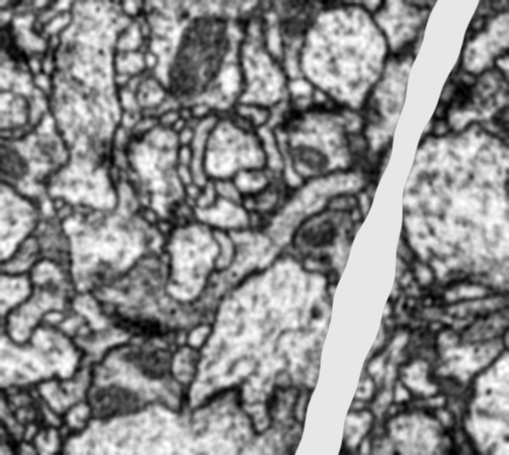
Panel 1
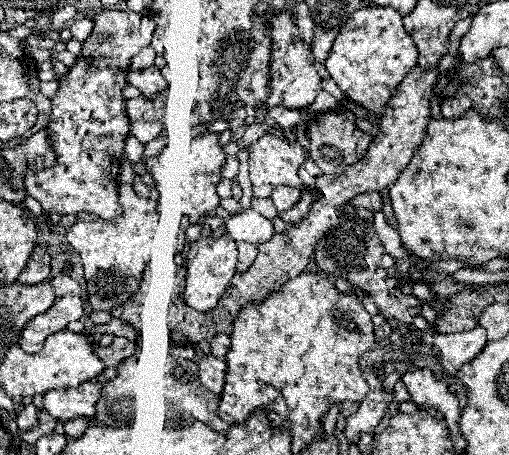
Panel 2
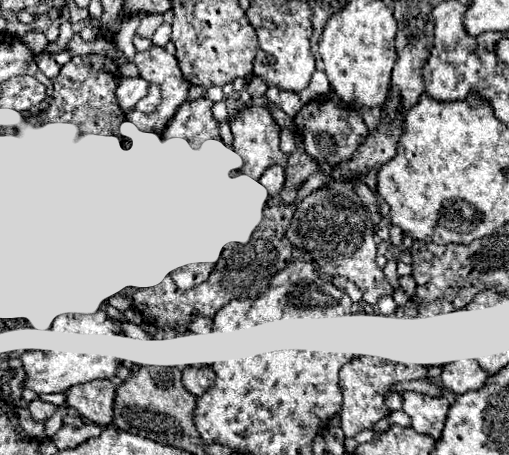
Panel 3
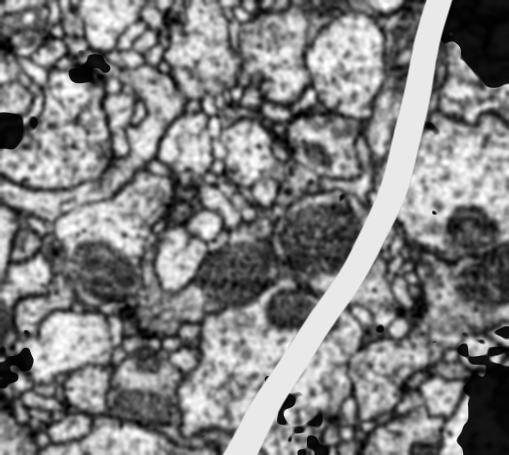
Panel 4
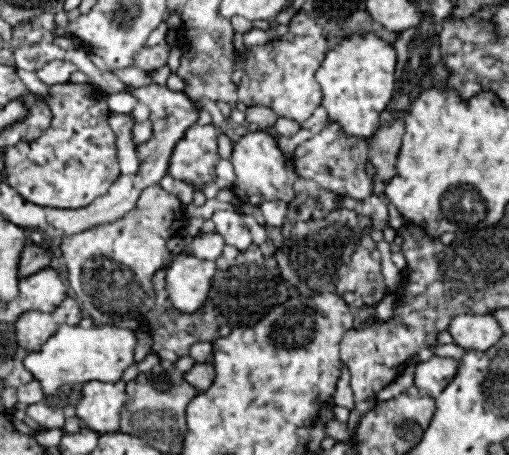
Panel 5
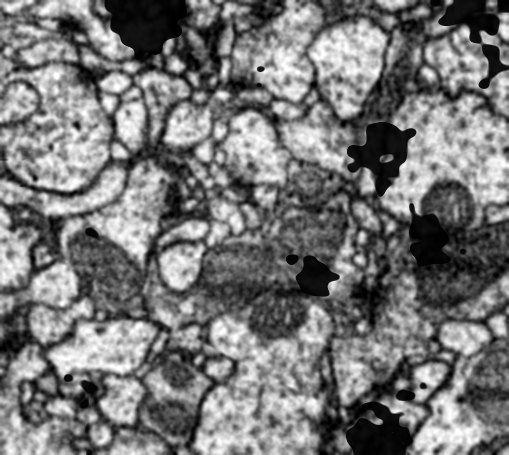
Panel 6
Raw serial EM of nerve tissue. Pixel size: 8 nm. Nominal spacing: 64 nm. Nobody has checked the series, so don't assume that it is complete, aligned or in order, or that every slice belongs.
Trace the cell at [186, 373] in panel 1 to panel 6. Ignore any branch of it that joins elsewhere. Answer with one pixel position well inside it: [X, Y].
[218, 368]

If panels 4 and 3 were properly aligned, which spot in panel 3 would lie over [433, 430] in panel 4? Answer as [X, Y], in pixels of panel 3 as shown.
[420, 447]

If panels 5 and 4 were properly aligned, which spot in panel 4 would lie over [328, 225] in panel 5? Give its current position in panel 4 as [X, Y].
[321, 208]

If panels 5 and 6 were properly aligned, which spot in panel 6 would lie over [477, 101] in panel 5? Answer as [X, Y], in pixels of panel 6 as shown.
[462, 107]

